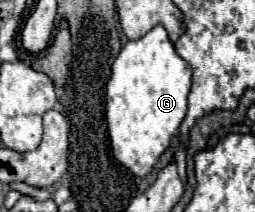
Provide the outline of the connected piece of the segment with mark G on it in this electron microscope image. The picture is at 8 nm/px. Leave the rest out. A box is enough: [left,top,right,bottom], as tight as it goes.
[105,25,191,177]

